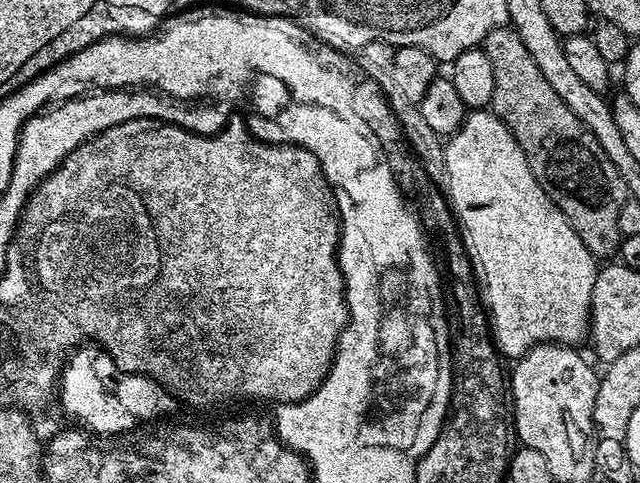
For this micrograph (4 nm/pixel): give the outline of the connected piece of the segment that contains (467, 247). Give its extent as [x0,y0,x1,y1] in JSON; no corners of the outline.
[443,111,597,359]

